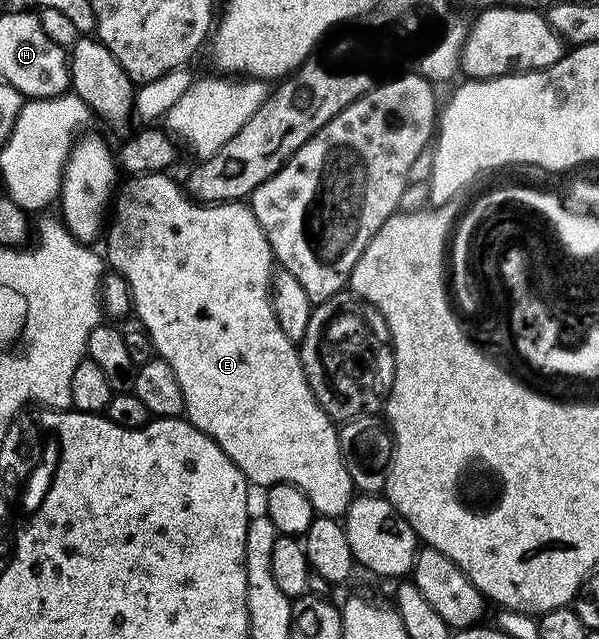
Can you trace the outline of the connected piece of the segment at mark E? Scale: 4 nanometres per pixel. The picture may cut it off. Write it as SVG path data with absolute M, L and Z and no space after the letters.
M153 172L151 174L133 174L127 179L128 183L119 187L118 193L114 198L114 205L110 210L110 221L106 226L106 238L108 234L108 258L106 254L106 262L109 267L115 273L121 274L128 282L128 287L132 293L132 310L134 314L140 317L142 325L148 329L148 338L152 341L152 346L155 353L162 360L166 360L166 364L170 364L170 368L174 368L174 376L178 376L178 385L182 387L182 396L184 397L184 414L187 421L191 422L193 426L196 426L206 436L210 436L218 444L218 448L222 448L222 452L226 452L226 456L230 456L230 460L234 460L234 464L238 469L245 474L249 483L253 487L261 486L261 488L267 488L274 484L294 484L302 491L303 494L310 500L313 511L317 515L325 518L335 518L337 520L343 519L344 513L348 511L348 505L352 503L354 497L354 487L350 480L350 472L346 472L346 464L342 460L342 452L340 451L340 435L338 433L337 423L333 422L332 417L318 404L318 400L314 396L314 392L310 392L310 384L306 384L306 372L302 372L302 364L300 363L300 352L297 343L291 342L286 336L286 332L282 332L282 328L278 328L278 320L274 316L274 308L272 307L272 276L274 273L274 259L272 256L272 249L270 244L266 240L266 236L262 232L262 228L258 224L258 220L254 216L251 205L245 204L243 201L239 202L217 202L215 204L205 204L193 200L186 193L185 187L180 186L171 178L171 173L168 172Z

